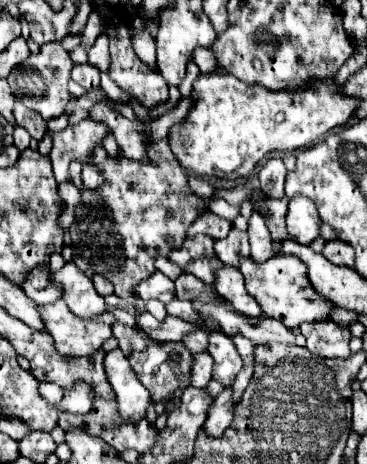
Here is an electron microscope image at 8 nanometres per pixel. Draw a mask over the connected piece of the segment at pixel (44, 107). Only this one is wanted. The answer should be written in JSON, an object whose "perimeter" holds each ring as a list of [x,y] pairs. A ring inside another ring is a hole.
{"perimeter":[[[46,44],[40,48],[40,52],[50,52],[50,54],[32,56],[30,60],[36,58],[38,66],[36,64],[24,64],[24,66],[38,70],[38,74],[44,80],[46,92],[42,98],[38,98],[38,104],[34,108],[38,108],[36,112],[40,112],[44,120],[48,120],[52,116],[60,116],[64,112],[62,108],[70,100],[68,82],[74,64],[70,60],[70,52],[66,52],[64,48],[50,48],[50,44]]]}

